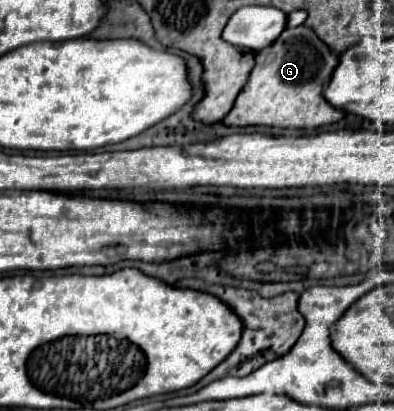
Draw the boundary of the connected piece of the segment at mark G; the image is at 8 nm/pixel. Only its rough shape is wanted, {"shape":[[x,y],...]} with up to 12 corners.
{"shape":[[307,26],[257,52],[225,126],[319,128],[339,58]]}

